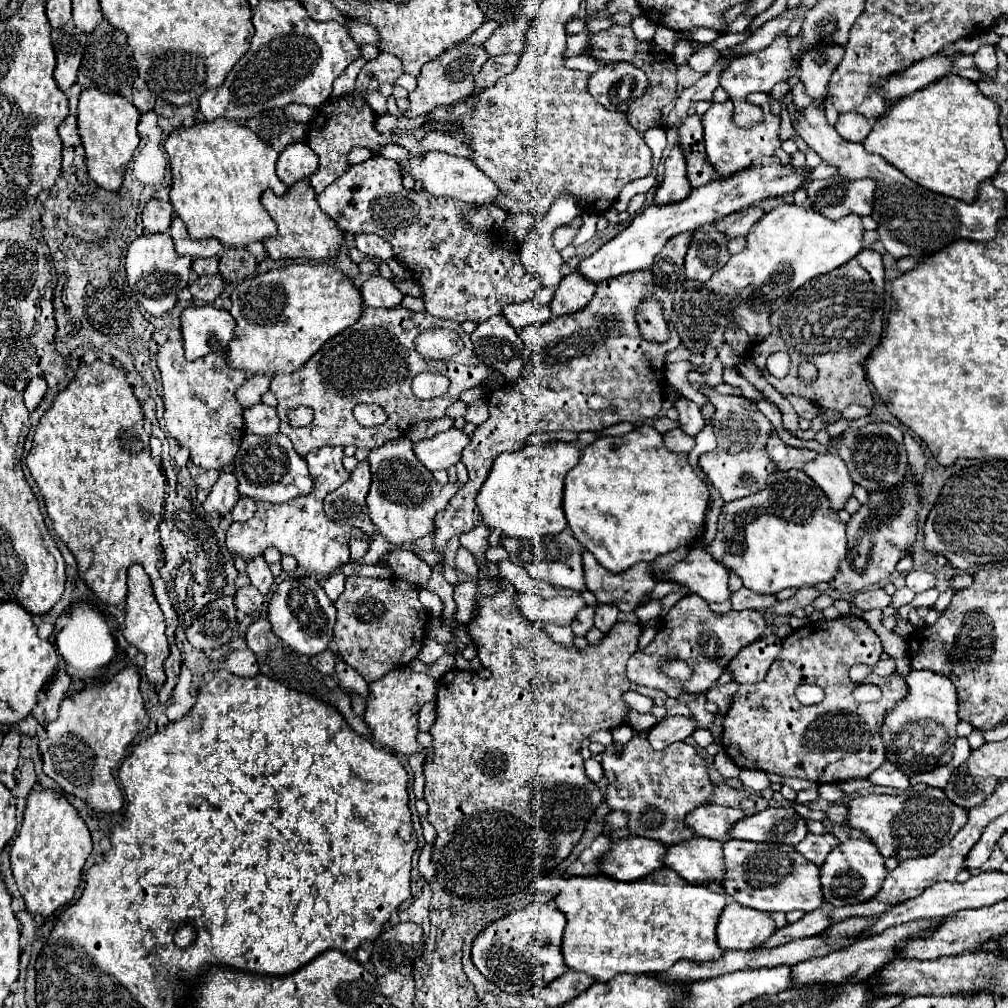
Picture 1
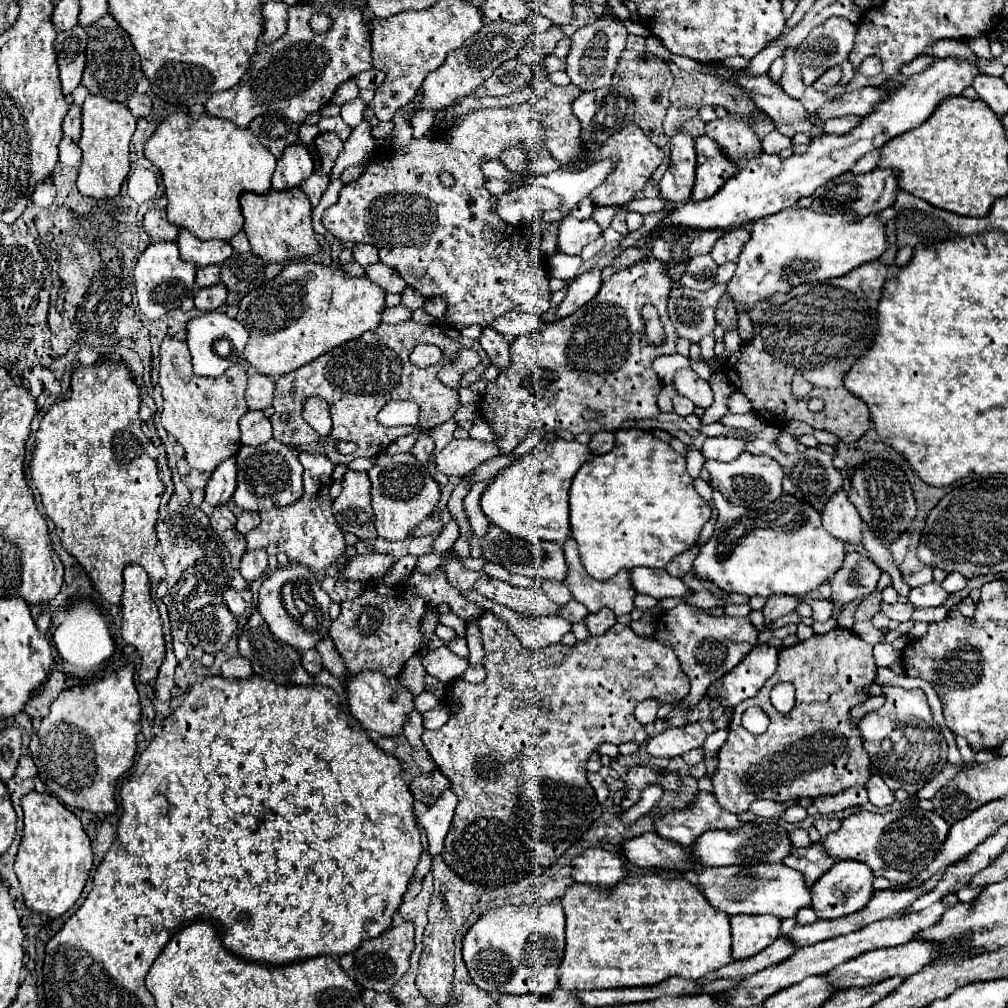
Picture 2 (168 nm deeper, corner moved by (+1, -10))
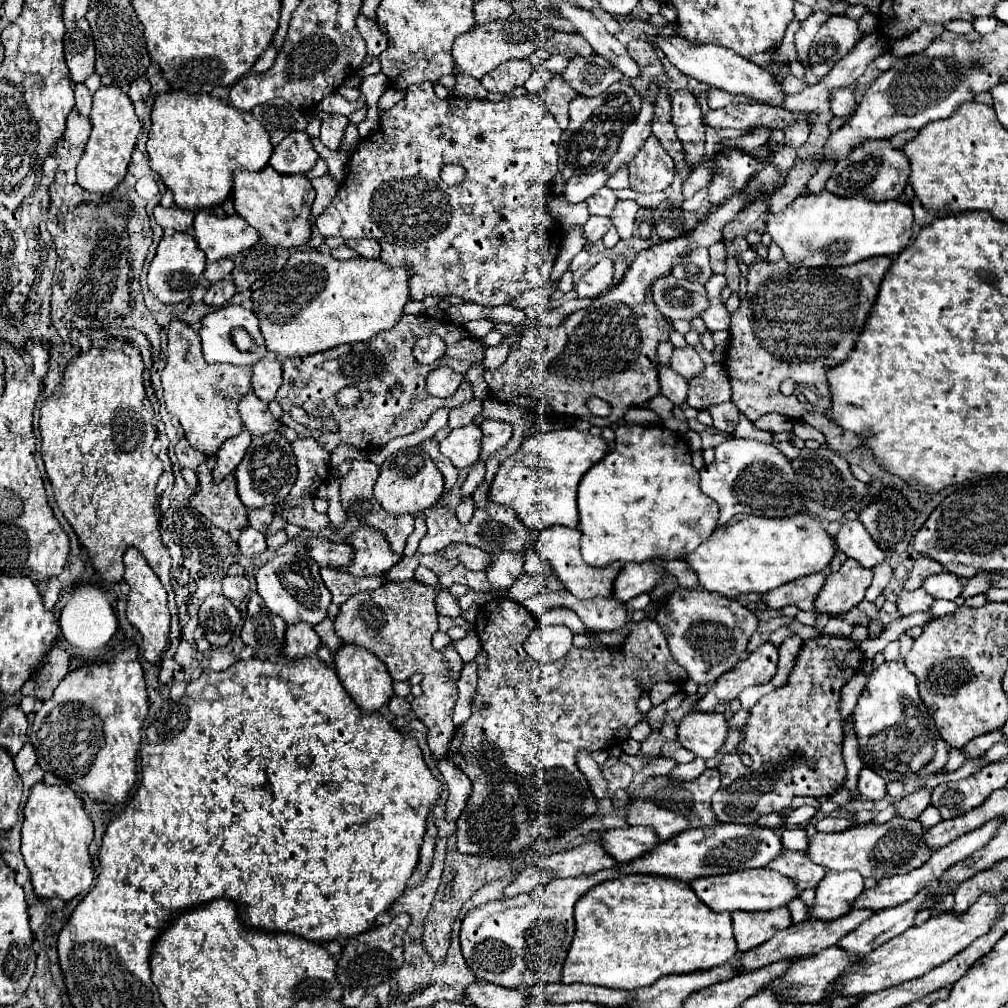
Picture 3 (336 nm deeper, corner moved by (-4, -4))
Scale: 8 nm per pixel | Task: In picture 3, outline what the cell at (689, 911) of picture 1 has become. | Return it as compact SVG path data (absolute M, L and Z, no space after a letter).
M623 874L597 884L575 904L575 938L571 942L561 982L595 984L605 988L637 990L651 986L657 978L669 974L687 974L709 970L729 962L737 954L737 945L729 912L713 912L697 898L687 882L653 874Z

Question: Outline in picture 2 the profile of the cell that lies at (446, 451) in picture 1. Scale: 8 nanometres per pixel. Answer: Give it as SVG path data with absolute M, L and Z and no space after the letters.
M472 438L450 440L450 444L436 454L436 466L446 476L462 478L494 456L500 456L496 444L488 444Z

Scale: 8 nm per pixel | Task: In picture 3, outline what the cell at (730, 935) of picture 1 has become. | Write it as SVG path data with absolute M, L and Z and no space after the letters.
M787 908L767 912L733 912L733 930L739 952L747 952L767 942L775 932L787 926L791 926L791 914Z

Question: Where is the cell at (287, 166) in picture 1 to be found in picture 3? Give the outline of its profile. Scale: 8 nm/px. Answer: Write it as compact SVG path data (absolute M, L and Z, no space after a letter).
M295 132L289 134L273 152L269 166L273 166L279 174L291 176L291 174L307 174L319 154L315 152L311 138L307 132Z

